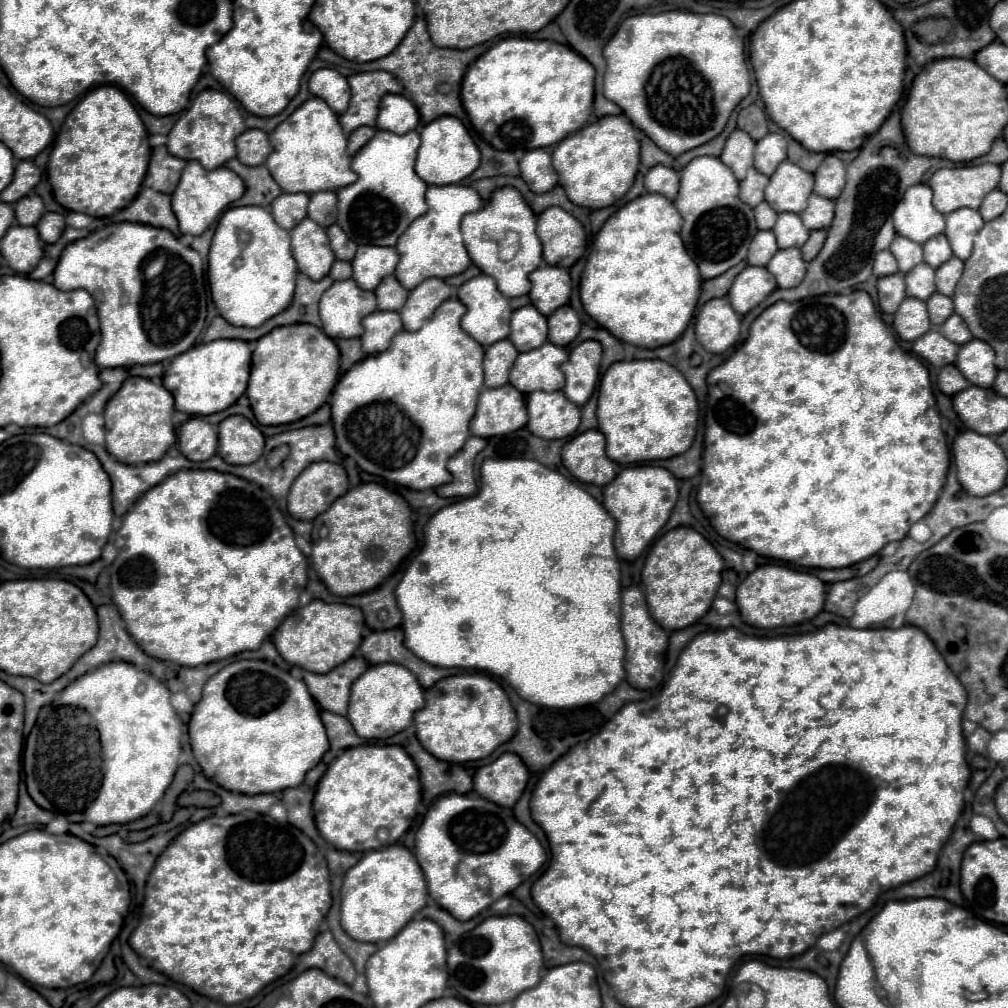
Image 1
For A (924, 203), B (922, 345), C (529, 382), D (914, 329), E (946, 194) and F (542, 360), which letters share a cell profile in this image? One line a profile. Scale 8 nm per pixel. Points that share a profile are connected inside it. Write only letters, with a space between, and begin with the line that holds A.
A
B
C F
D
E

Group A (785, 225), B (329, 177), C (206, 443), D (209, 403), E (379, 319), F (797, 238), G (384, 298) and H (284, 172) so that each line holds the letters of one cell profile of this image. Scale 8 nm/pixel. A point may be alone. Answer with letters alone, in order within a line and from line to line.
A F
B H
C
D
E
G

